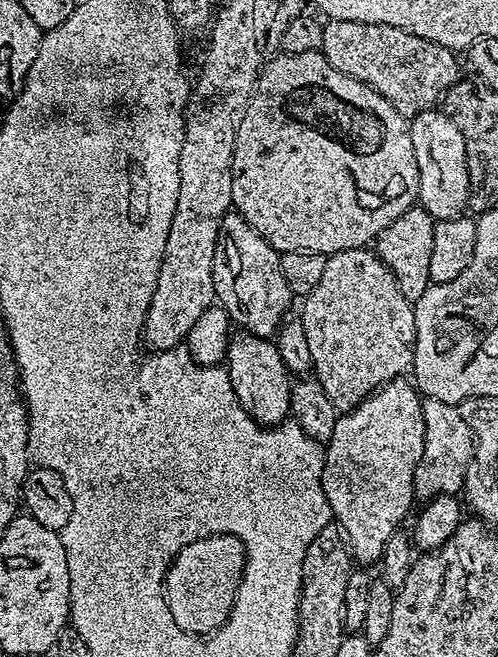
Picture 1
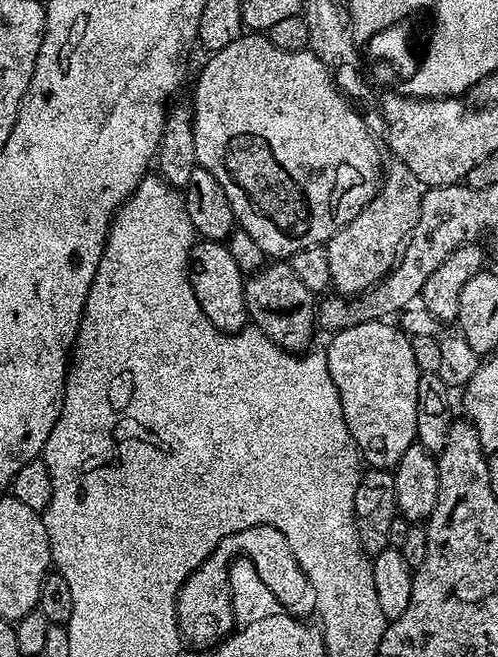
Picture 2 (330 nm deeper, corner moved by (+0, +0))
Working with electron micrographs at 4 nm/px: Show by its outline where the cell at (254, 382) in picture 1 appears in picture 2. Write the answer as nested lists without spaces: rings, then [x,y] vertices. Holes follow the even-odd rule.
[[[197,239],[188,255],[188,277],[194,298],[198,298],[198,306],[202,306],[202,314],[206,314],[208,321],[219,332],[240,332],[249,327],[244,293],[246,273],[240,269],[238,262],[234,262],[234,254],[230,254],[227,243]]]

